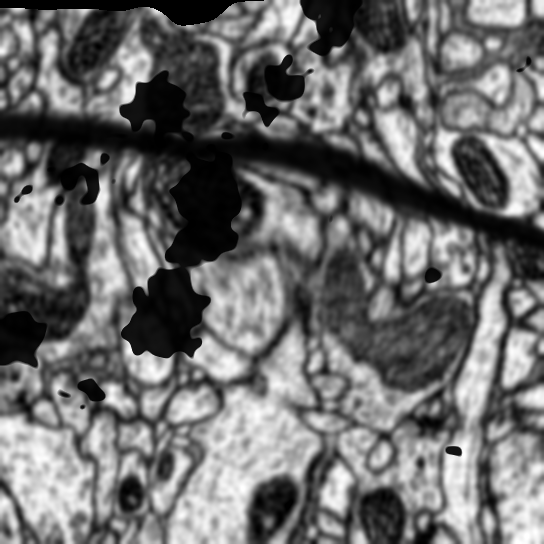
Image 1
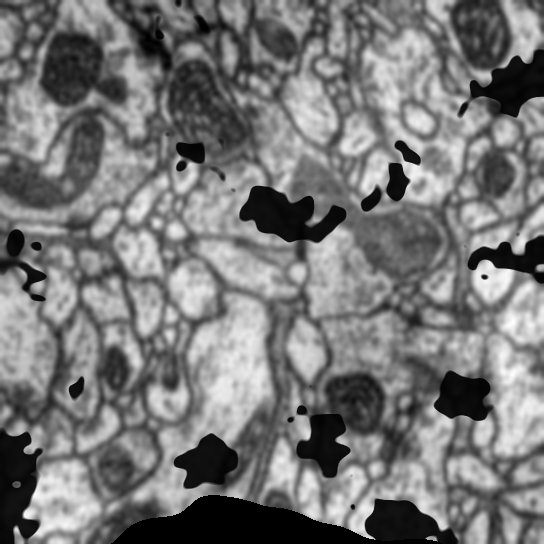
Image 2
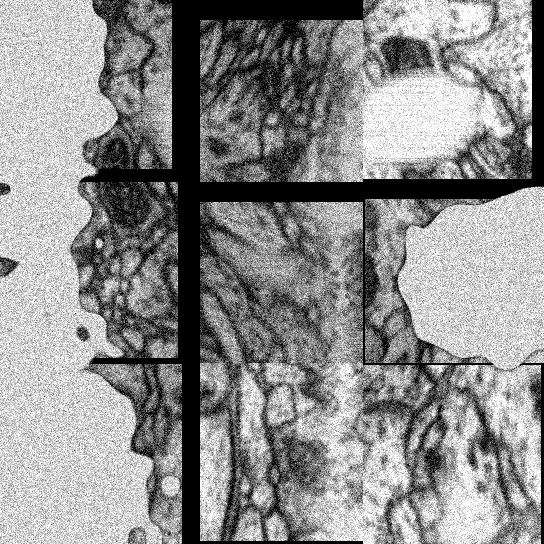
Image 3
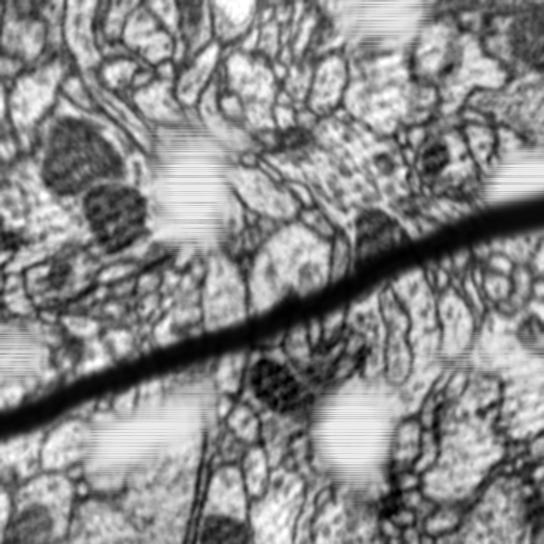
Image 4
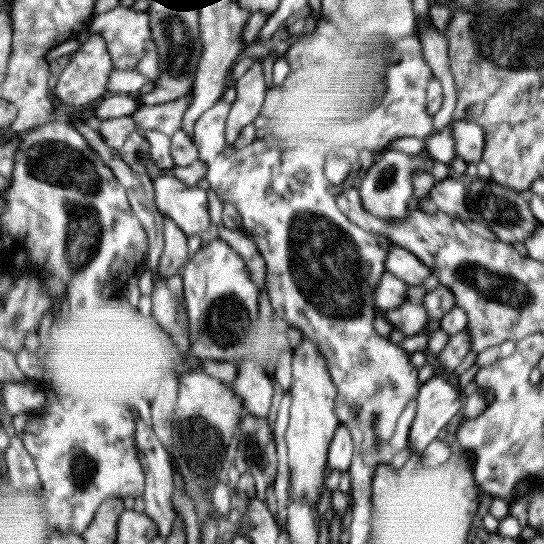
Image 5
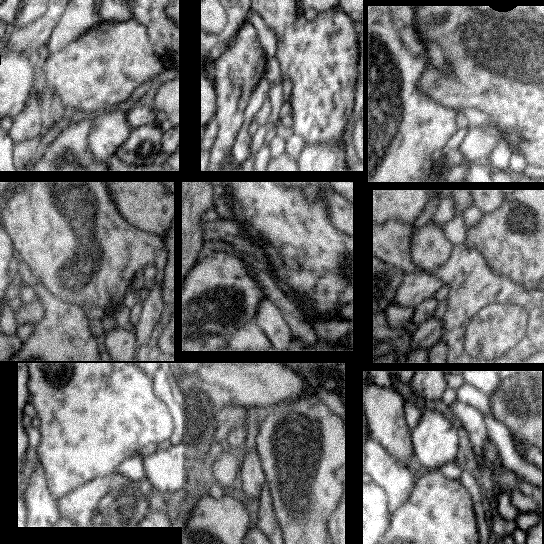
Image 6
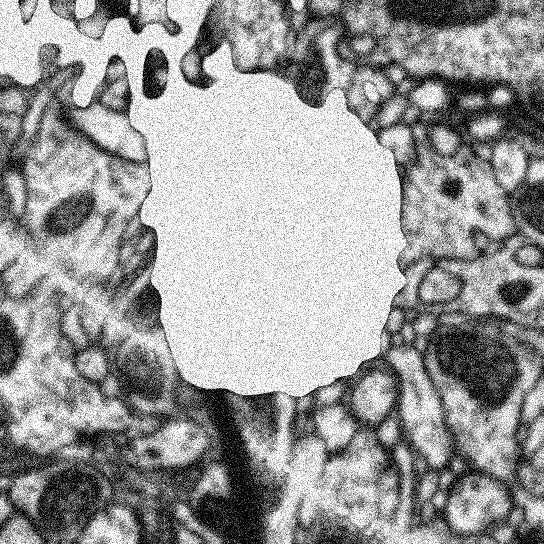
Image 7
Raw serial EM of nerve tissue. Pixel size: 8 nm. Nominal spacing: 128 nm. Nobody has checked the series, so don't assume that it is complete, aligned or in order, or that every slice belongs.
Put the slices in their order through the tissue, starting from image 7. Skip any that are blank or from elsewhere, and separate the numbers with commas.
7, 6, 5, 4, 3, 2, 1

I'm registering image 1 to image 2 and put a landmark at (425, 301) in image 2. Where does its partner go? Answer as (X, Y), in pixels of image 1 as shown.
(438, 407)

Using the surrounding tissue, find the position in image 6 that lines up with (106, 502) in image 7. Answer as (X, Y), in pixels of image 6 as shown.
(139, 521)

